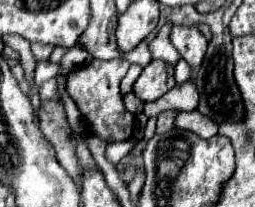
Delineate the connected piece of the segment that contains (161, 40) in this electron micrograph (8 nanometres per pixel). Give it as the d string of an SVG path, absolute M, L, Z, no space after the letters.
M167 23L167 25L163 25L161 27L161 31L157 33L157 37L149 43L149 49L151 49L151 55L153 55L153 59L161 59L161 61L167 61L167 63L171 63L171 65L177 65L177 61L181 59L179 57L179 53L177 53L177 49L171 45L171 41L169 41L169 31L171 31L171 23Z

